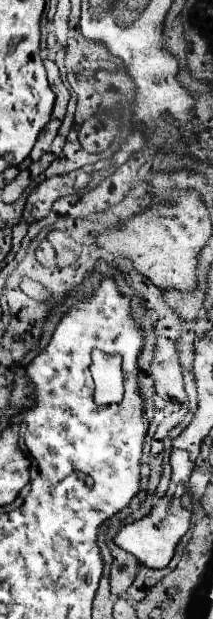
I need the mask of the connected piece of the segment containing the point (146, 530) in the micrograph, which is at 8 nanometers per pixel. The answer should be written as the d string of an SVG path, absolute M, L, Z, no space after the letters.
M172 495L170 501L164 497L164 499L160 499L160 503L154 505L154 509L152 509L152 513L148 517L140 519L140 521L136 521L132 525L122 527L114 541L122 549L126 549L128 553L138 557L138 561L142 565L152 567L152 569L164 569L170 563L178 541L184 537L184 533L190 527L190 515L192 515L192 511L184 505L182 497Z

